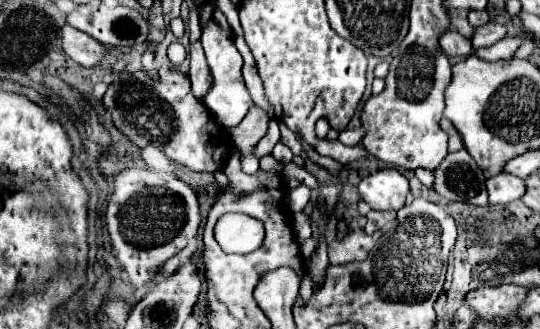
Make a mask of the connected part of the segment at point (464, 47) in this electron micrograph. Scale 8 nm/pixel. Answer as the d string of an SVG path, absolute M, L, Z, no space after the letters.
M449 31L443 33L443 37L439 37L439 47L443 49L443 53L447 53L449 57L465 57L471 53L471 41L463 35L459 35L457 31Z

